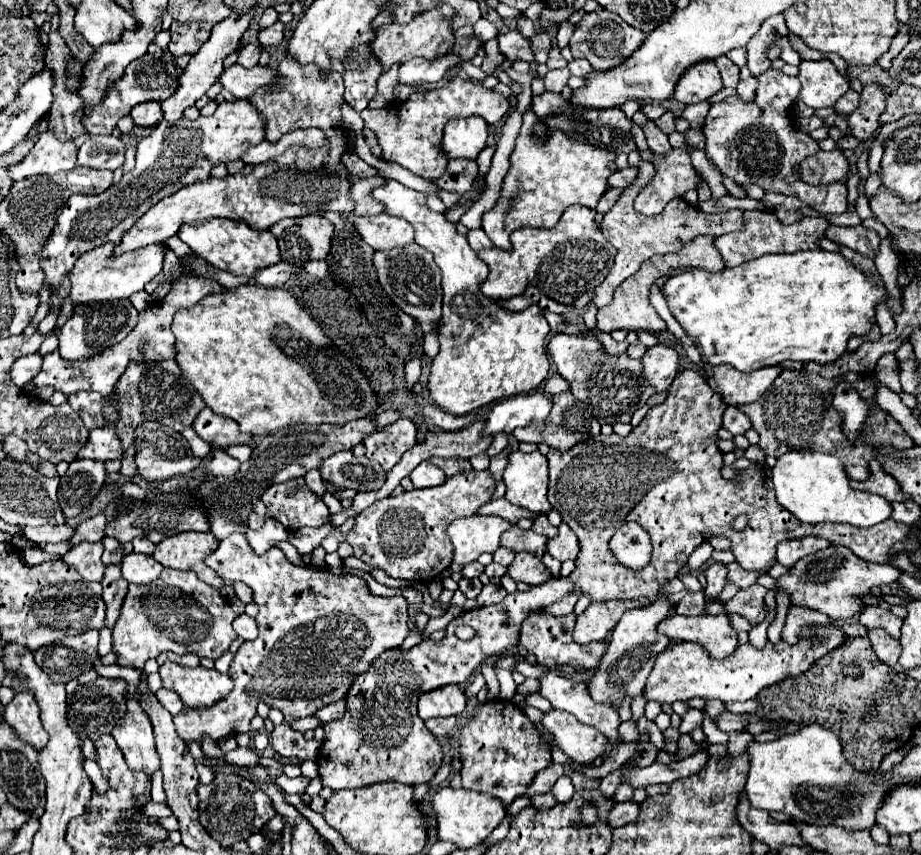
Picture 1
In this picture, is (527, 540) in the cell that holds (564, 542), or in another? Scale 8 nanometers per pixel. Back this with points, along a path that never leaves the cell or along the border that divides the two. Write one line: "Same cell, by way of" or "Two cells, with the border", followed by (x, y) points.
Two cells, with the border (548, 539), (546, 548), (549, 552), (549, 555), (551, 555), (551, 557), (554, 557), (555, 559), (558, 559), (561, 562)

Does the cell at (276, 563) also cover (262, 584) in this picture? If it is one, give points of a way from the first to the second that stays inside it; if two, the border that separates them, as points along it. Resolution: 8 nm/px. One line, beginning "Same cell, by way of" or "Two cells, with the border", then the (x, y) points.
Same cell, by way of (269, 574)

